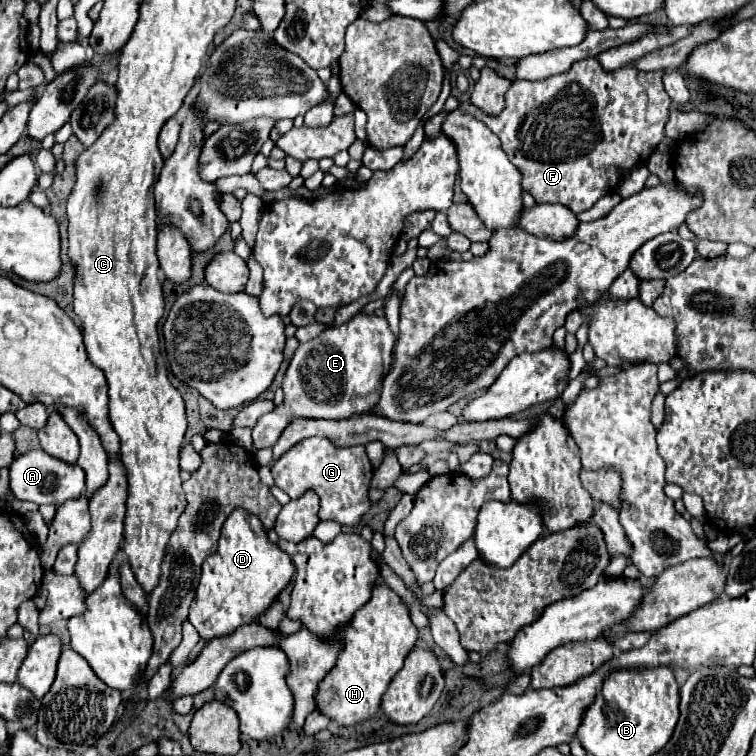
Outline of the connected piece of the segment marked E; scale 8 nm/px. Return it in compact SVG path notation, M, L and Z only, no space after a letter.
M356 314L342 326L326 328L318 338L304 342L292 356L284 376L284 406L258 418L252 428L254 446L272 448L286 424L296 416L344 420L350 416L368 414L380 400L382 380L388 372L388 354L394 348L394 334L386 318L376 314Z

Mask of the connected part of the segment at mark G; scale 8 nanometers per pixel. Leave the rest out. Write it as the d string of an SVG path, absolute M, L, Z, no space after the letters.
M306 438L292 446L272 464L272 476L278 488L290 498L300 498L306 490L314 490L320 496L320 518L334 520L342 526L354 526L370 508L368 484L374 468L366 456L364 446L338 448L326 438Z

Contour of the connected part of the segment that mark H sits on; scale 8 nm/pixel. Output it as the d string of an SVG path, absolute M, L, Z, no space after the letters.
M376 582L370 602L352 616L346 628L344 648L334 668L318 684L316 710L340 726L354 726L374 718L390 680L404 666L404 658L414 648L416 638L418 630L410 620L408 606L384 582Z

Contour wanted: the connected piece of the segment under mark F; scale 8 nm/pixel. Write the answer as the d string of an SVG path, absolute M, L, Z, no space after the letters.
M584 58L574 62L568 72L550 76L536 82L512 82L506 92L506 106L500 114L486 114L470 100L460 104L464 114L470 114L484 122L502 142L502 150L520 168L524 188L538 204L558 202L572 212L584 212L592 208L604 194L612 194L618 188L622 172L646 162L656 146L662 142L664 126L670 116L670 96L662 82L664 72L644 72L632 66L606 72L596 58Z

